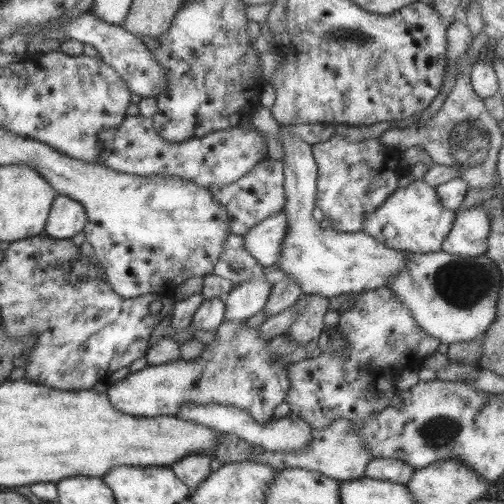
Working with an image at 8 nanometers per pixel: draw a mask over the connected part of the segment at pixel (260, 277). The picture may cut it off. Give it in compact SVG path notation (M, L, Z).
M258 270L249 280L234 287L224 298L223 320L241 322L262 310L267 300L270 286L264 275Z

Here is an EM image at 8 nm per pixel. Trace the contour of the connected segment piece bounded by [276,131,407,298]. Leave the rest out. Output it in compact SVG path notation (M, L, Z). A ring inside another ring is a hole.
M281 131L285 195L282 213L286 218L286 231L279 249L277 268L290 276L305 295L321 295L327 298L338 294L362 293L384 286L386 280L405 266L406 251L387 248L363 231L337 232L323 228L312 216L316 206L317 169L311 144L299 137Z

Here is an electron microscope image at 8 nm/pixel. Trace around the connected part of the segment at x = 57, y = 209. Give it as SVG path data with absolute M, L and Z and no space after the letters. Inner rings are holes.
M55 195L49 209L44 234L54 239L71 239L82 231L87 217L82 204L68 196Z

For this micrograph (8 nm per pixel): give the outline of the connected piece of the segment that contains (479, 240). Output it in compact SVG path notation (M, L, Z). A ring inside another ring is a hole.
M476 205L459 211L441 243L441 250L449 255L467 258L484 254L489 234L488 222L482 206Z

